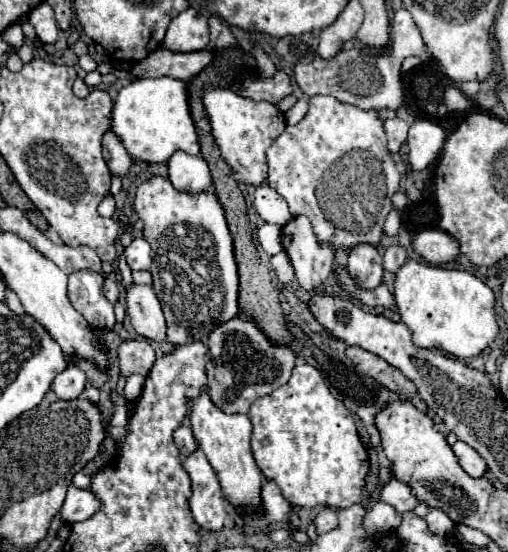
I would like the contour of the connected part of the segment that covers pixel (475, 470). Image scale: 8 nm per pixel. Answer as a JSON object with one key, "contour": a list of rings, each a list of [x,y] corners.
{"contour":[[[456,442],[452,446],[458,462],[462,464],[462,468],[472,476],[472,478],[482,478],[484,472],[488,470],[488,464],[484,462],[484,458],[480,458],[480,454],[476,450],[472,450],[468,444],[464,442]]]}

